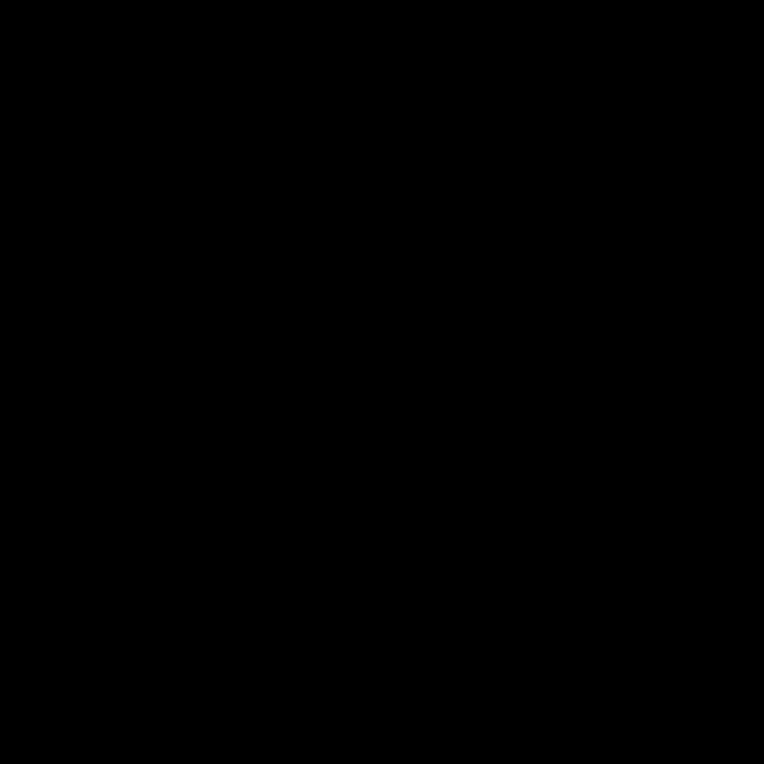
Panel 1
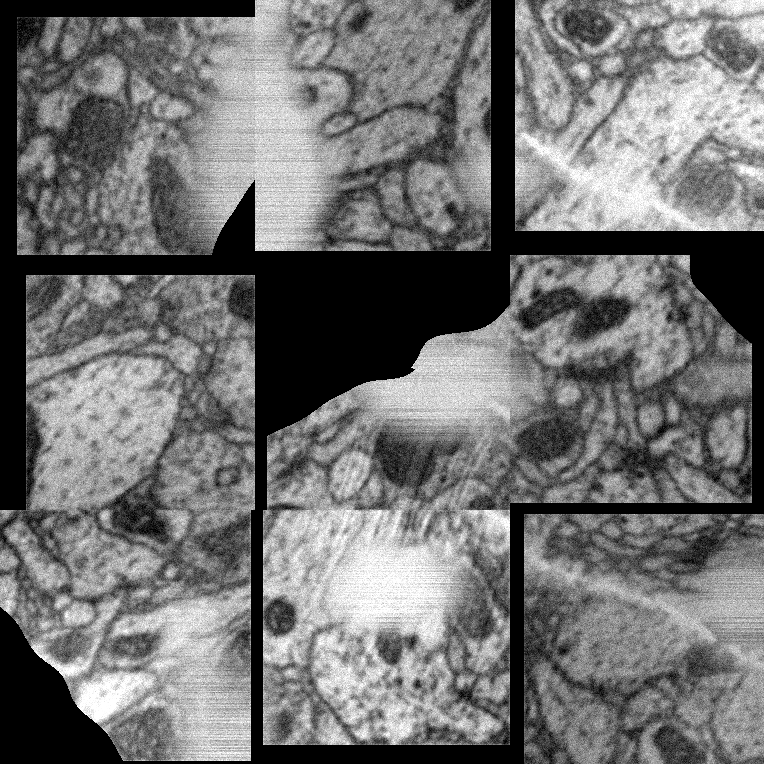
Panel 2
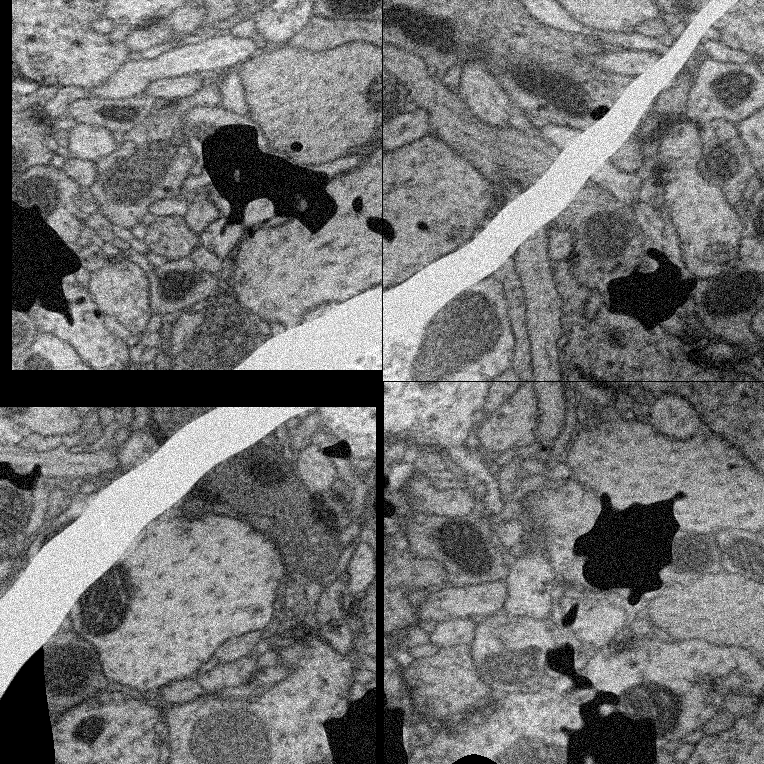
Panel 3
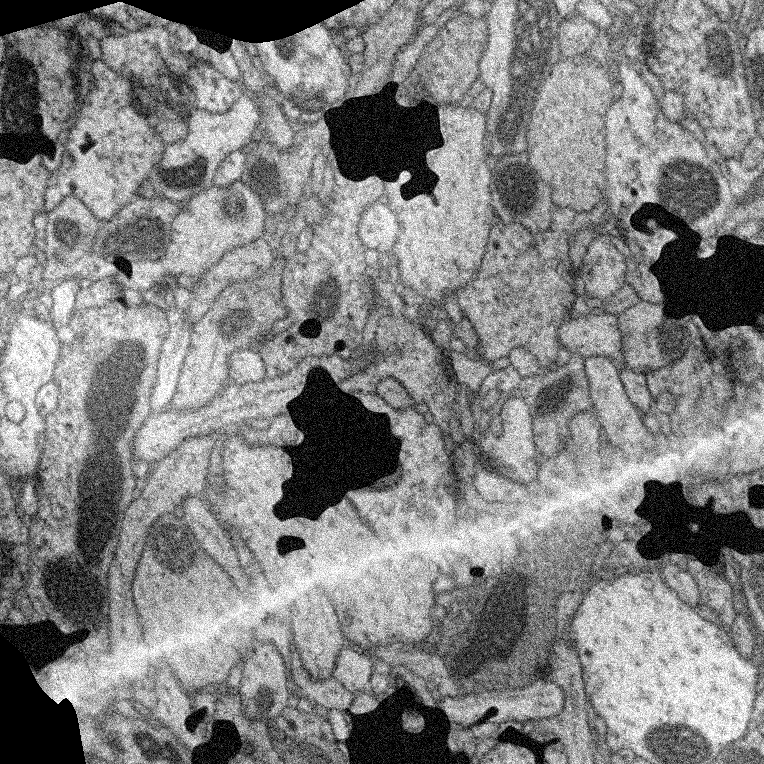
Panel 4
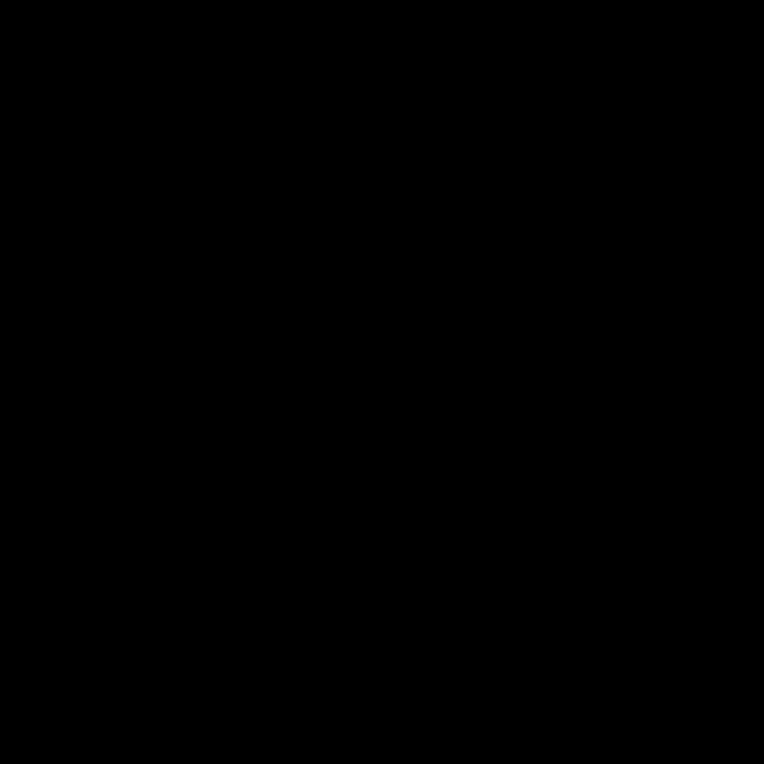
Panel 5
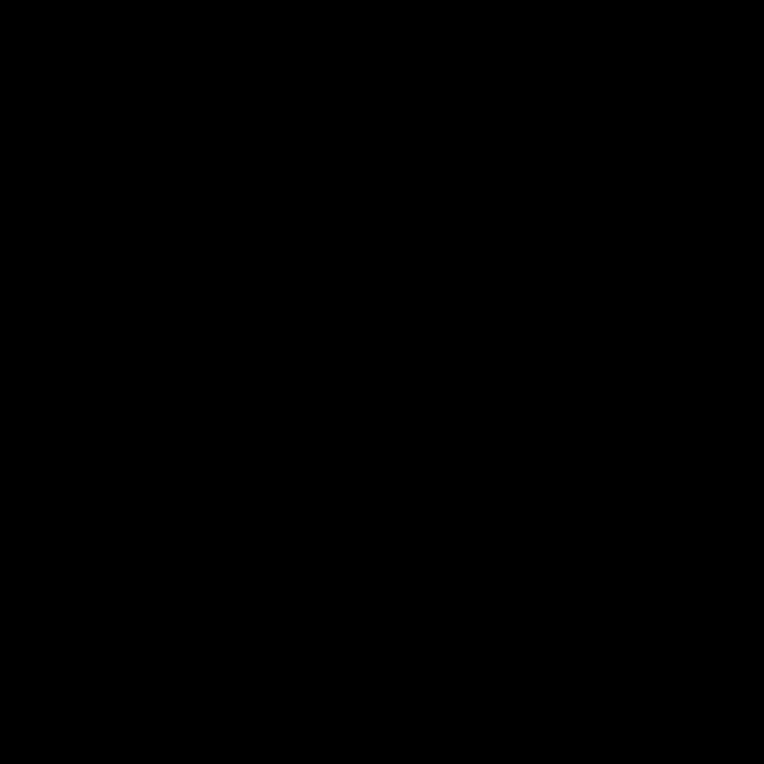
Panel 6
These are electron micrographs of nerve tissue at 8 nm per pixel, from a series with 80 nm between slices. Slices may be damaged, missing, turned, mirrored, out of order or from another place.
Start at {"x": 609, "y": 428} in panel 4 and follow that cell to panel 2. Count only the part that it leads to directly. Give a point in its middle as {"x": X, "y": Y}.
{"x": 78, "y": 29}

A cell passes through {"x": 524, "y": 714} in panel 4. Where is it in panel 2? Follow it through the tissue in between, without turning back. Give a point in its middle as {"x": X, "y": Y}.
{"x": 64, "y": 444}

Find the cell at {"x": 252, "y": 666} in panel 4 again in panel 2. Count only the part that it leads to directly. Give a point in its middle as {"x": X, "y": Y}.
{"x": 311, "y": 98}

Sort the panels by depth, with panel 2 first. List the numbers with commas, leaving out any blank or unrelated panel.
2, 3, 4

